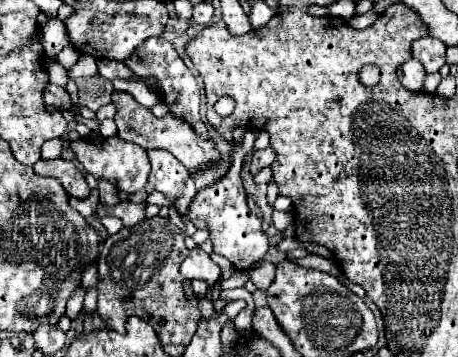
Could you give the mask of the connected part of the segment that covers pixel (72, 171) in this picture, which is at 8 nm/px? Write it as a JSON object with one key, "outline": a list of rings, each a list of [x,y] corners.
{"outline":[[[40,158],[32,168],[40,176],[58,178],[62,182],[62,186],[64,186],[66,192],[68,192],[68,196],[88,198],[88,194],[90,194],[90,186],[86,184],[84,174],[70,160],[64,160],[64,158],[44,160],[44,158]]]}

